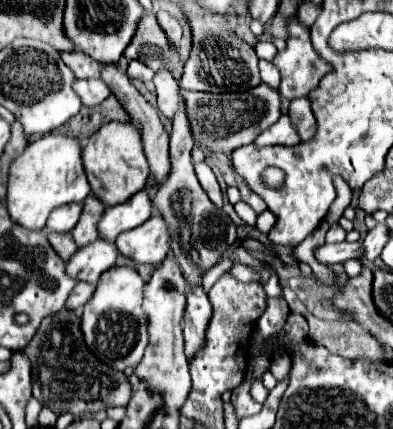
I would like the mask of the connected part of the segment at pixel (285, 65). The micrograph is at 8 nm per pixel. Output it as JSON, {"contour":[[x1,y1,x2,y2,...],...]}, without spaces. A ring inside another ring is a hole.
{"contour":[[295,16,289,22,287,50,279,52,273,64,281,72,279,94,289,100,309,96,309,92,317,88,321,76,329,72,329,64,315,54,309,32,297,24]]}

